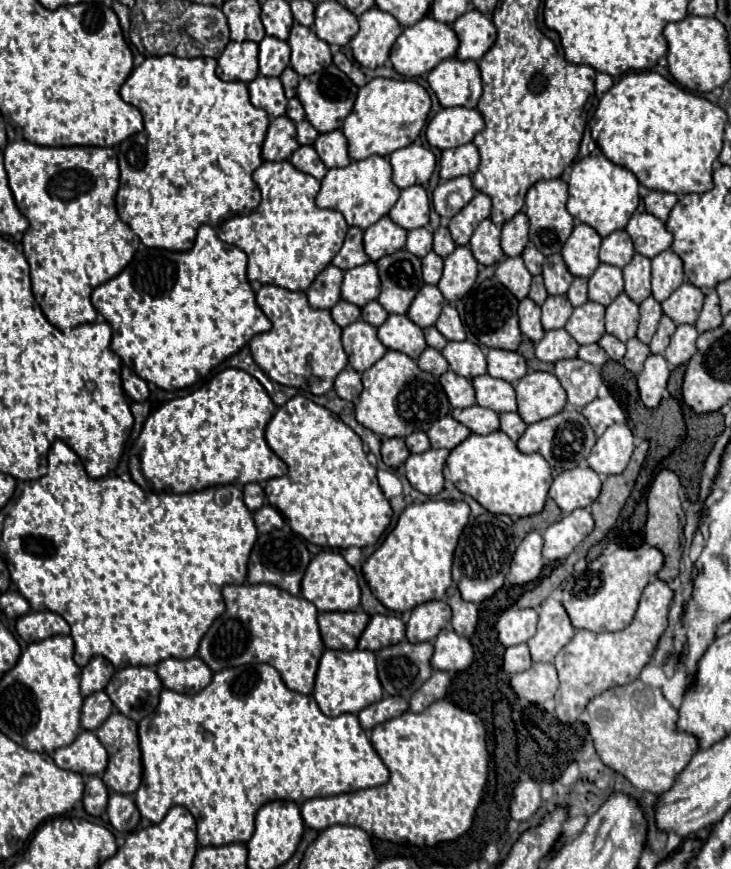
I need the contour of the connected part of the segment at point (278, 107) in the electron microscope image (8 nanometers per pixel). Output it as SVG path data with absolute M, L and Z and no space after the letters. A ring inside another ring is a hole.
M256 77L250 85L250 101L254 107L260 107L268 113L270 119L286 115L286 103L284 89L278 77Z

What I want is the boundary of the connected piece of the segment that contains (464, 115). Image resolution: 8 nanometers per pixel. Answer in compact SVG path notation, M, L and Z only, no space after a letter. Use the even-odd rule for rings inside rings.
M450 107L442 109L426 129L426 139L432 147L452 149L470 143L484 129L484 119L478 109Z

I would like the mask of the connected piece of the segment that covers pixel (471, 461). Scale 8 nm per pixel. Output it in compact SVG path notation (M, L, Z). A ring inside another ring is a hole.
M494 431L490 435L472 433L454 447L446 459L444 477L452 481L458 491L474 497L490 513L530 517L544 509L552 483L552 469L540 453L526 455L518 451L516 443L504 431Z

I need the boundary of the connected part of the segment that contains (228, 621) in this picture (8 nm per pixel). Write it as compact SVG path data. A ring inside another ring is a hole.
M226 585L222 589L226 611L212 623L204 639L200 641L198 655L214 671L222 671L228 665L268 663L276 667L288 685L288 689L302 695L310 695L314 689L314 677L318 661L324 653L324 643L318 631L318 609L304 597L294 597L274 585Z

